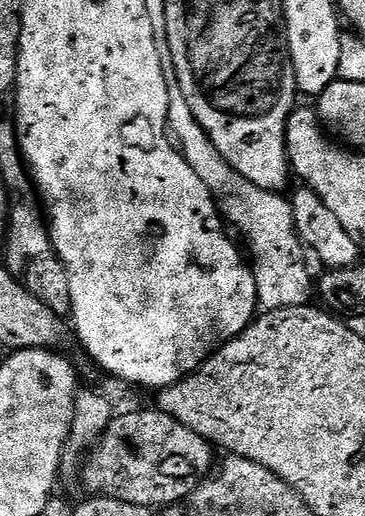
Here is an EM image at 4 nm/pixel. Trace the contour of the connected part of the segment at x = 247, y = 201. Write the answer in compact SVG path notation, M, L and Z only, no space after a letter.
M167 66L164 67L163 73L165 86L169 90L167 127L170 135L177 141L189 166L193 166L197 178L201 178L201 182L205 182L205 186L211 191L226 223L232 229L235 227L251 243L250 259L253 261L257 282L259 308L263 312L272 312L308 303L312 299L310 296L313 296L313 276L311 280L307 260L303 257L305 245L299 239L299 231L295 228L290 199L277 192L261 190L261 186L253 186L249 178L237 174L237 170L233 170L233 166L225 162L217 146L213 146L197 118L193 118L193 110L189 110L189 102L185 102L185 94L181 94L177 70Z

